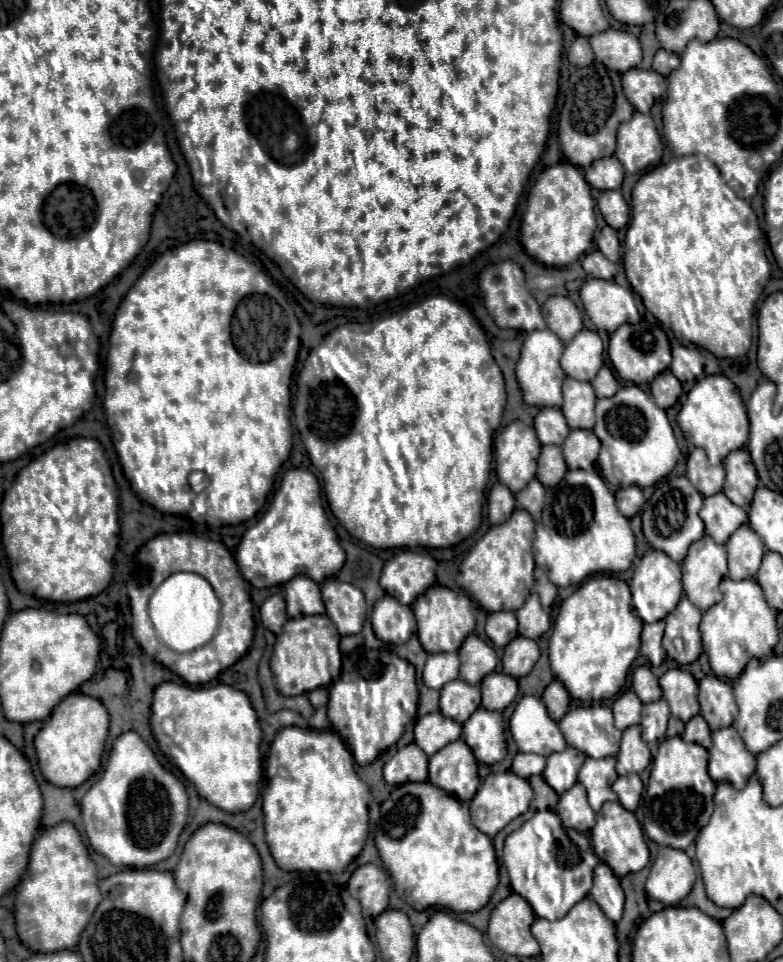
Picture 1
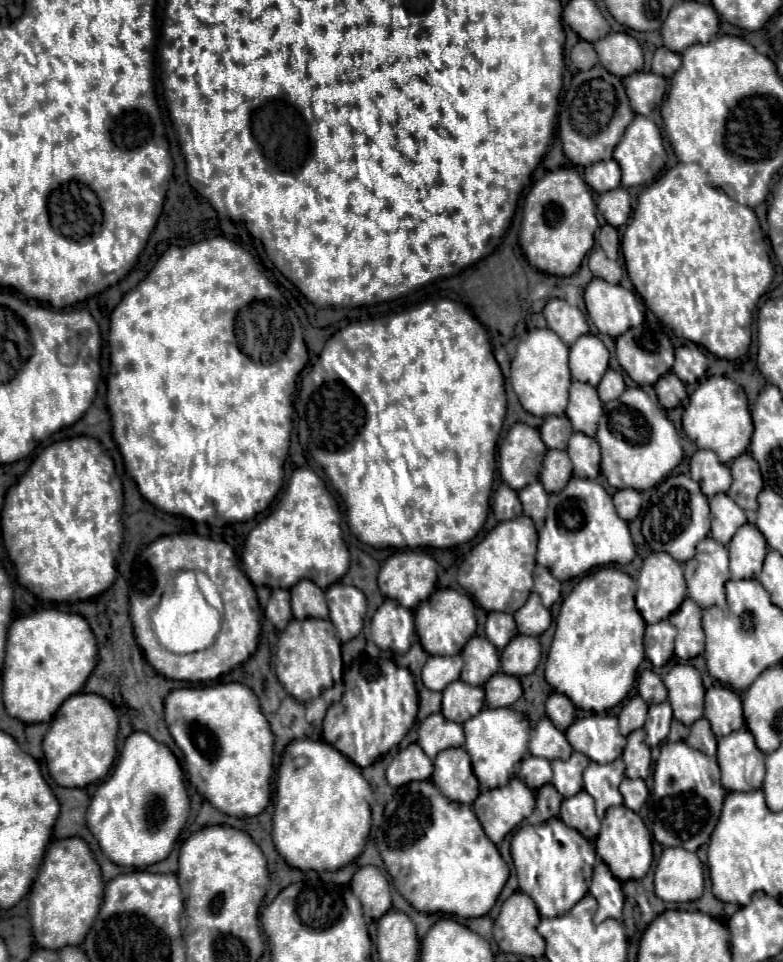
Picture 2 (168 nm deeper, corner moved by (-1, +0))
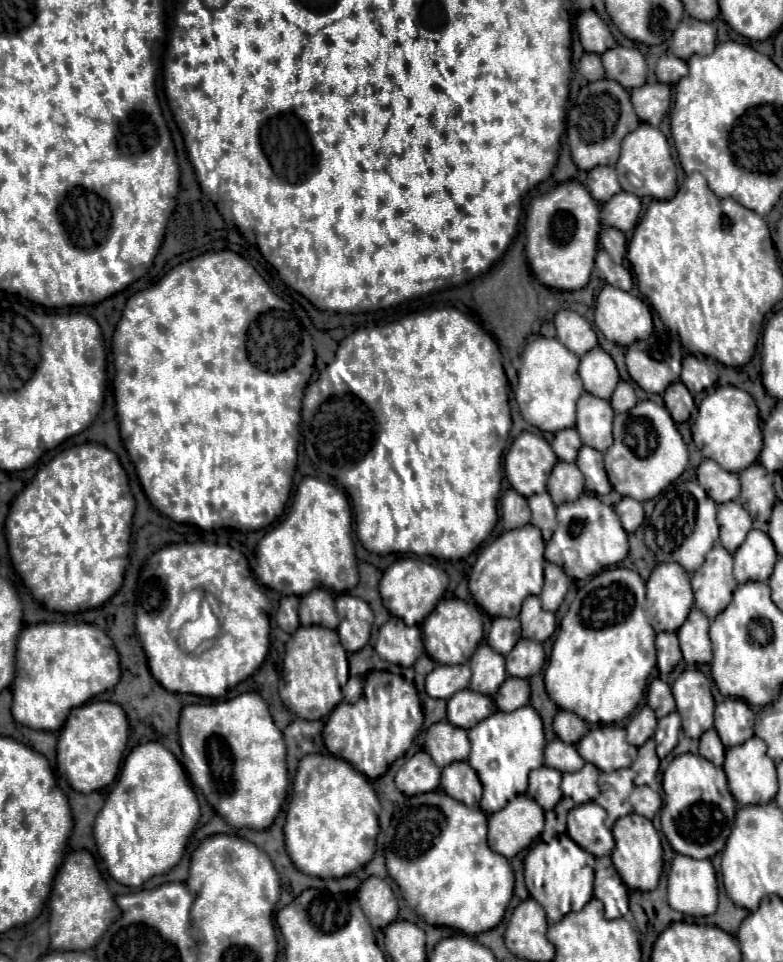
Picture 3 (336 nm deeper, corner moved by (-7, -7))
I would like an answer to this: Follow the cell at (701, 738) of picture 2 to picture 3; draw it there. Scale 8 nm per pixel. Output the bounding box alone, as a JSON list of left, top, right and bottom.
[700,729,724,767]

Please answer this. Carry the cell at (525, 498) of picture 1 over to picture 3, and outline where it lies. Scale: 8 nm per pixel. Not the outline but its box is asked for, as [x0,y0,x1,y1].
[528,493,556,541]

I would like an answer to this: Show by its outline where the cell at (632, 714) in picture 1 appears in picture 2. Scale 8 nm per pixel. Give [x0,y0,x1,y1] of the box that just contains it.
[618,696,648,736]

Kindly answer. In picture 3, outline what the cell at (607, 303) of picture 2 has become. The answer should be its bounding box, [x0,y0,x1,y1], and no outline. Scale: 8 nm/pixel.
[594,285,654,347]

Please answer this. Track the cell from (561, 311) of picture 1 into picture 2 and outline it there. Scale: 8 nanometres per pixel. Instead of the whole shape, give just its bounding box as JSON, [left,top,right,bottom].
[544,298,588,344]

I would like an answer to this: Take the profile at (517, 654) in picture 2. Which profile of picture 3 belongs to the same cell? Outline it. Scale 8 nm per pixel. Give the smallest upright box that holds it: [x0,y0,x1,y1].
[506,639,544,677]

